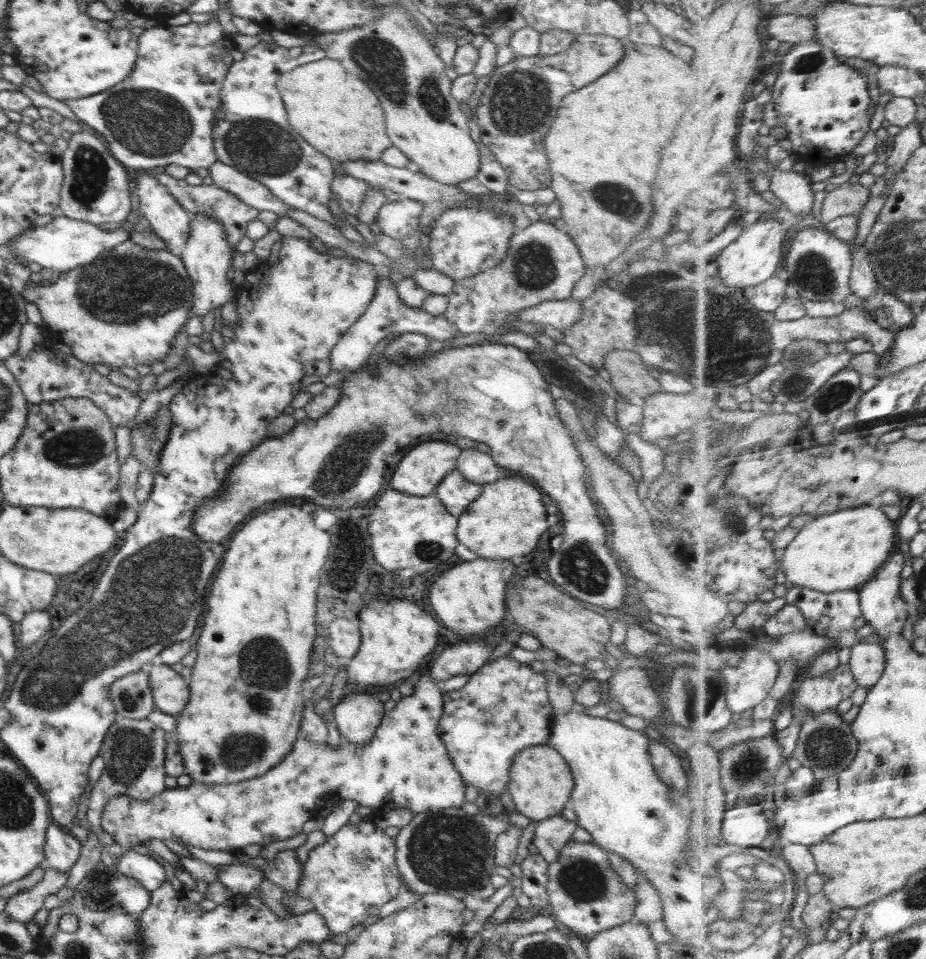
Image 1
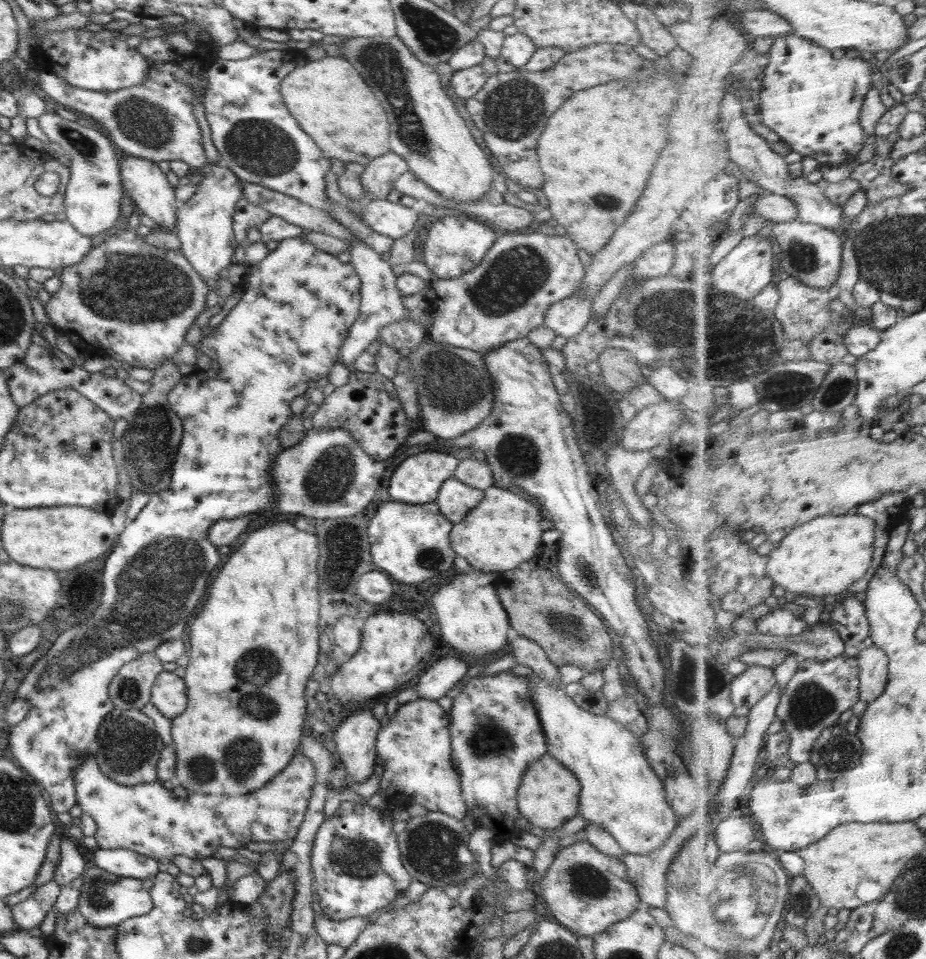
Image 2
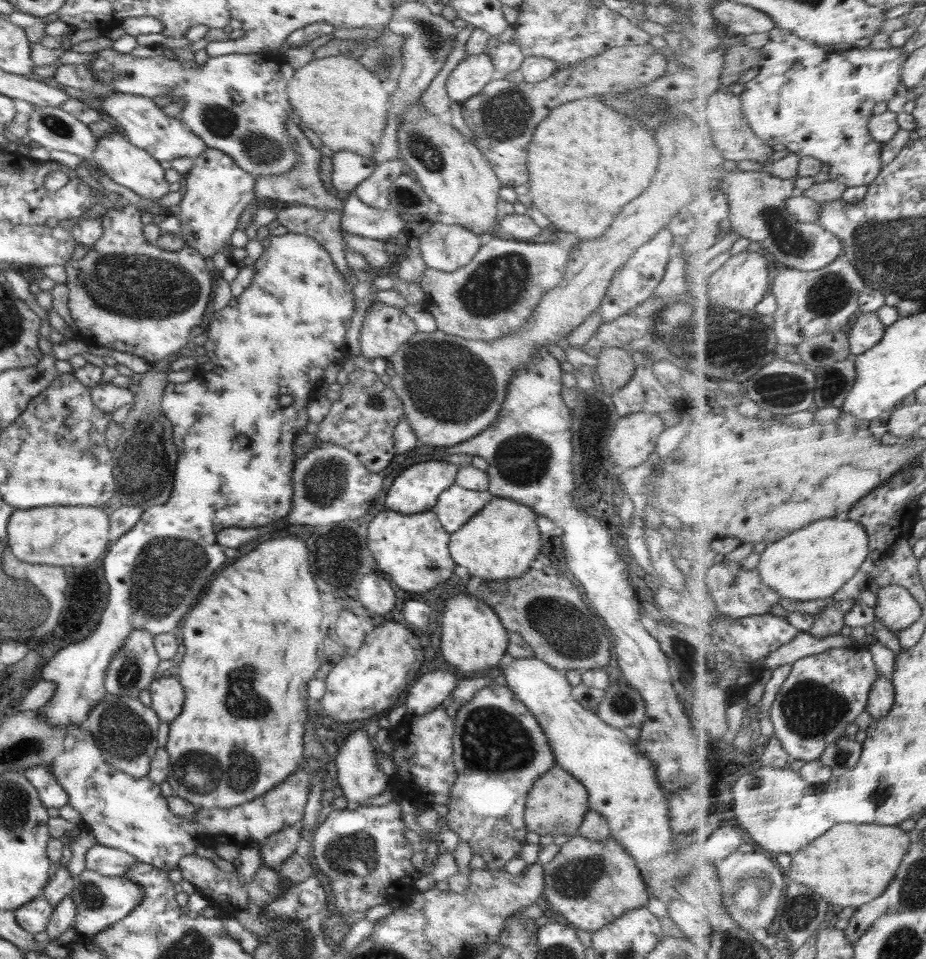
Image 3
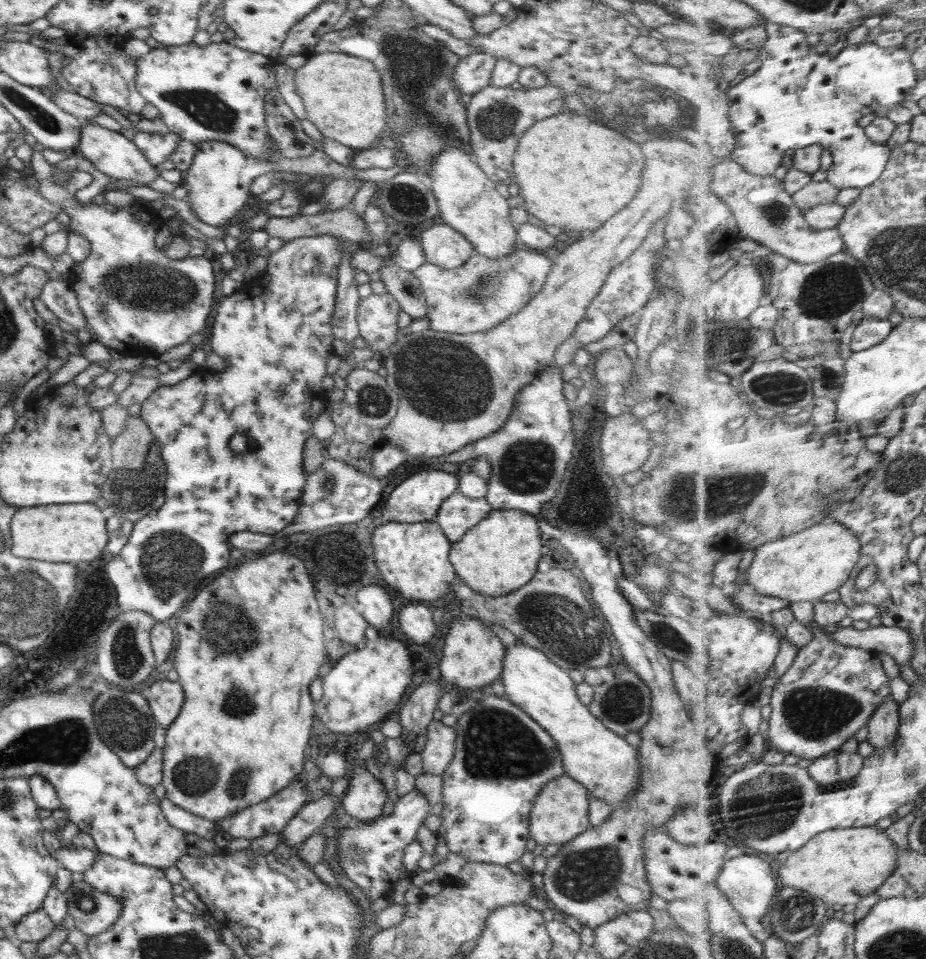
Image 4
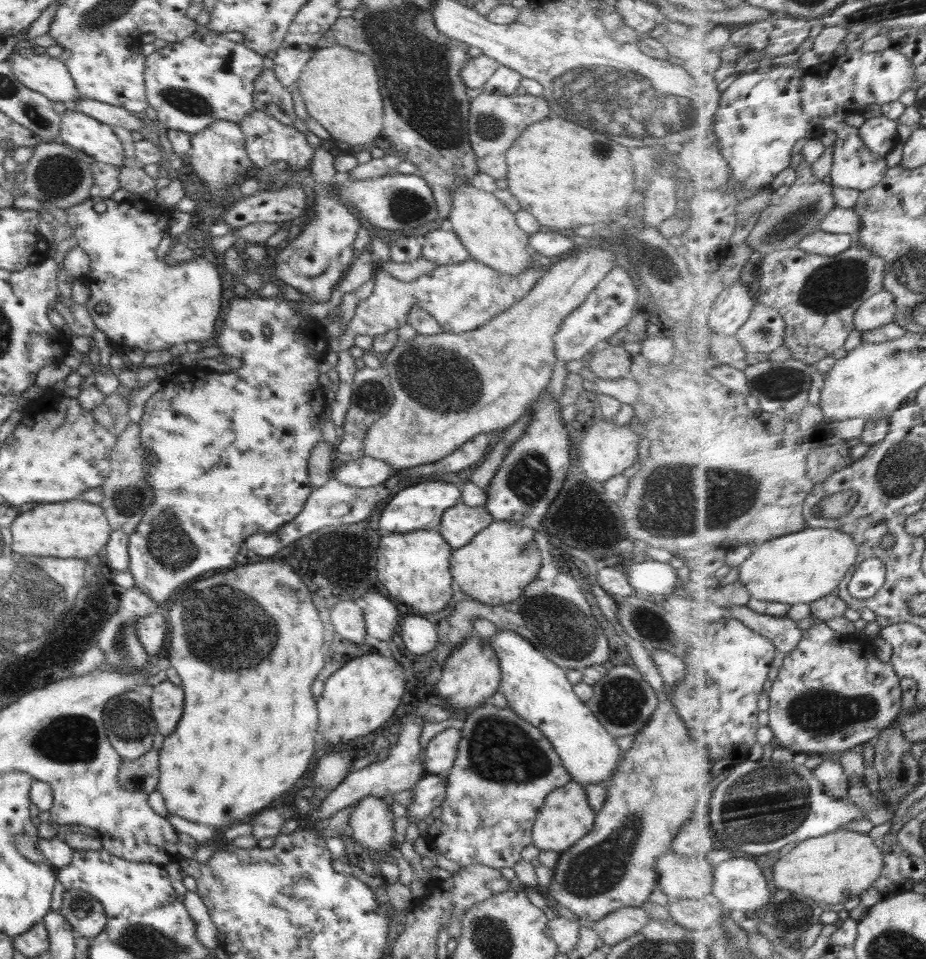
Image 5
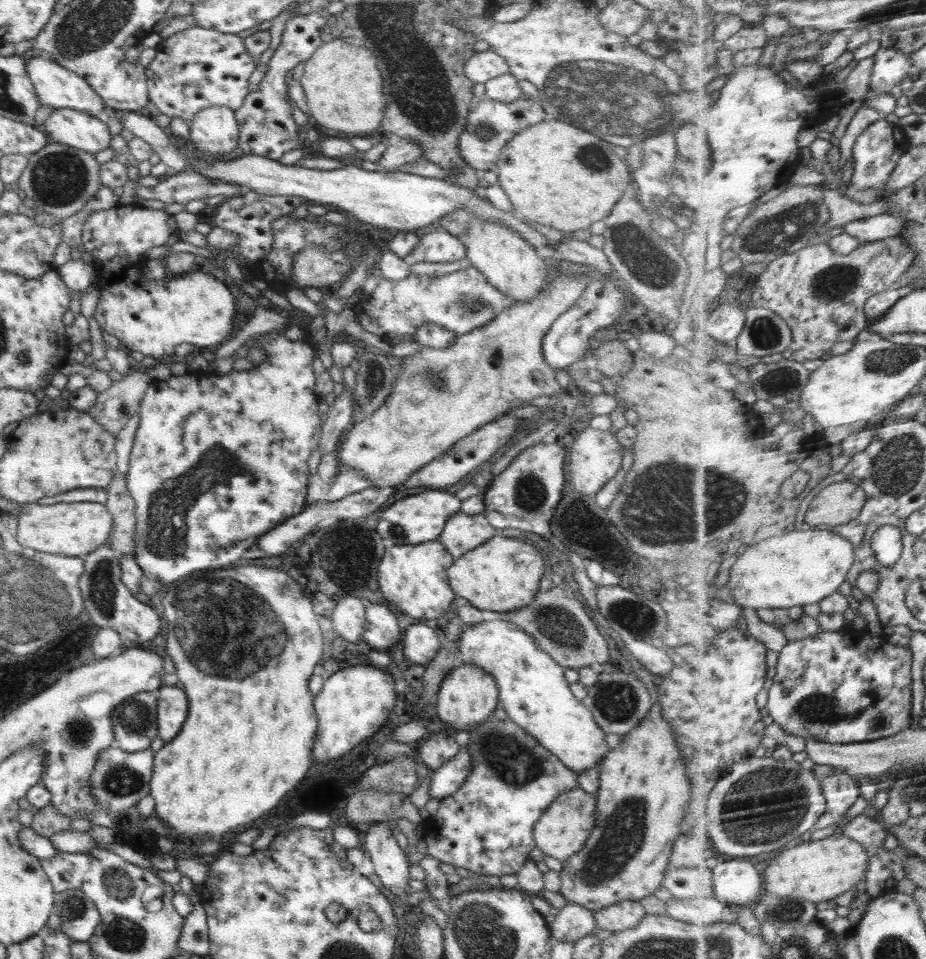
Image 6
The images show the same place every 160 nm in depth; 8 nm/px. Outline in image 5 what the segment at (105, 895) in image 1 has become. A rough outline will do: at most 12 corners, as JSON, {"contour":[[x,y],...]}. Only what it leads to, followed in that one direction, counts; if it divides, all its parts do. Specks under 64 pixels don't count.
{"contour":[[80,890],[64,891],[60,912],[89,941],[108,921],[102,904]]}

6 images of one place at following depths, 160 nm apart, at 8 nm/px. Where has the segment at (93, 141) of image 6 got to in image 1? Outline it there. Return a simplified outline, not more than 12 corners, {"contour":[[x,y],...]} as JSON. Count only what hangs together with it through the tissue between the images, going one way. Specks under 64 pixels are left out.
{"contour":[[136,169],[140,213],[165,249],[179,254],[189,237],[187,210]]}

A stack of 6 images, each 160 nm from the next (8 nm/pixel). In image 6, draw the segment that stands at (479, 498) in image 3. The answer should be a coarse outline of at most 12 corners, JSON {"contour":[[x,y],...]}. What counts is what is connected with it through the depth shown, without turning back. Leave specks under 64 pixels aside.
{"contour":[[460,510],[439,541],[460,558],[494,535],[483,513]]}

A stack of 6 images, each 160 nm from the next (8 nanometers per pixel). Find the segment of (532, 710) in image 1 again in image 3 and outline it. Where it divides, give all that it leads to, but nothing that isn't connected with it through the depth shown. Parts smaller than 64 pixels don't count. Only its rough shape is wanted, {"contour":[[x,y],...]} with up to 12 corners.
{"contour":[[508,686],[453,721],[447,829],[488,869],[526,844],[527,794],[556,765]]}

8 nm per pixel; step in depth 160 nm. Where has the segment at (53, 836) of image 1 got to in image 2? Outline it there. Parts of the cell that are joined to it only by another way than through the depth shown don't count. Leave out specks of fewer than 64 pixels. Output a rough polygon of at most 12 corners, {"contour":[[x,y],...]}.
{"contour":[[60,837],[60,863],[54,874],[64,888],[84,874],[82,858],[71,837]]}

